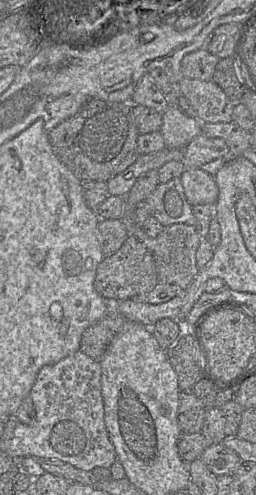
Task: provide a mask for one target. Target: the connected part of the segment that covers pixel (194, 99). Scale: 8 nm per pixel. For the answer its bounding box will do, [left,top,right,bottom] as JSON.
[179,77,235,123]

